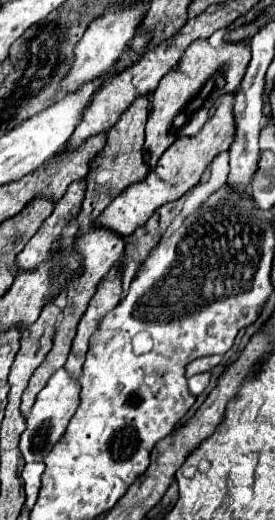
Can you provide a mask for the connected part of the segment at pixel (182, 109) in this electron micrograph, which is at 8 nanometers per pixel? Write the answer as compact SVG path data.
M205 39L195 41L185 49L177 67L171 69L159 83L153 93L153 111L147 119L145 129L145 145L143 151L147 155L149 169L157 167L163 151L173 145L183 135L199 133L203 123L207 121L207 113L211 105L225 93L231 93L239 87L245 69L251 59L251 49L247 43L225 43L219 49L213 49Z

